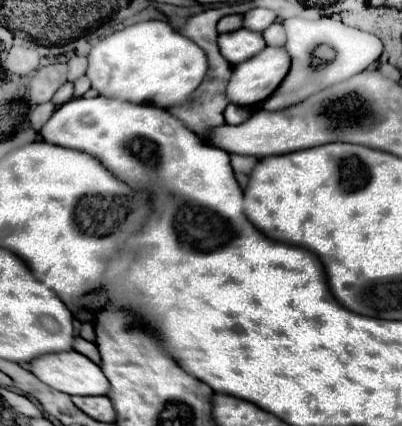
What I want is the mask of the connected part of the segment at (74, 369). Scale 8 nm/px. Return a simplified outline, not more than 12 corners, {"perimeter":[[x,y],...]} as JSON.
{"perimeter":[[76,350],[38,356],[30,372],[70,396],[100,396],[104,372]]}

